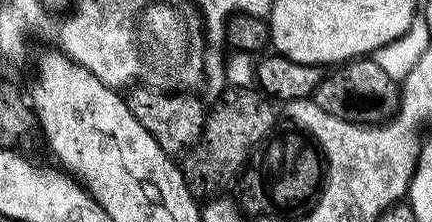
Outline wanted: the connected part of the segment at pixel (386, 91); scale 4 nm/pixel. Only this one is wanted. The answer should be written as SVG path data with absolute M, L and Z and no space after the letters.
M372 57L351 59L335 66L331 73L323 74L319 87L312 96L316 105L324 109L324 113L332 113L337 119L347 119L350 123L374 125L383 118L386 106L397 100L400 95L399 84Z

